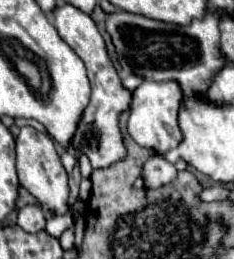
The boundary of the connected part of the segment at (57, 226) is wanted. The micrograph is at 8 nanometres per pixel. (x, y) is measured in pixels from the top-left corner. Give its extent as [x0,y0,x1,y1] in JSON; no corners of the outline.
[46,209,72,237]

